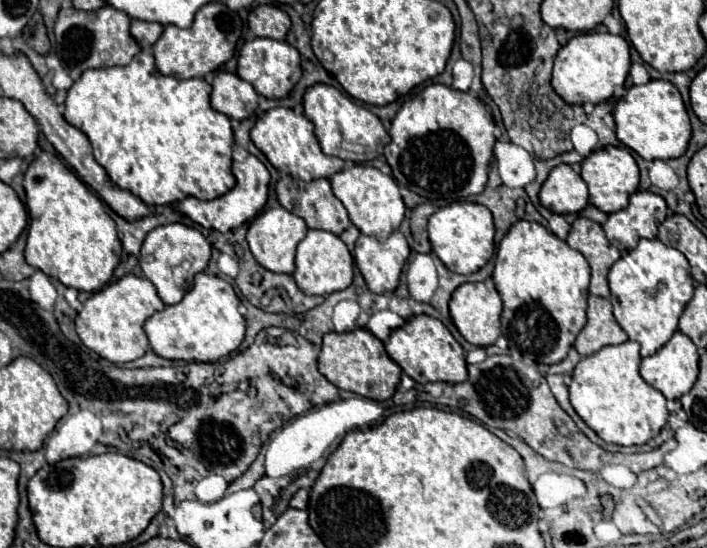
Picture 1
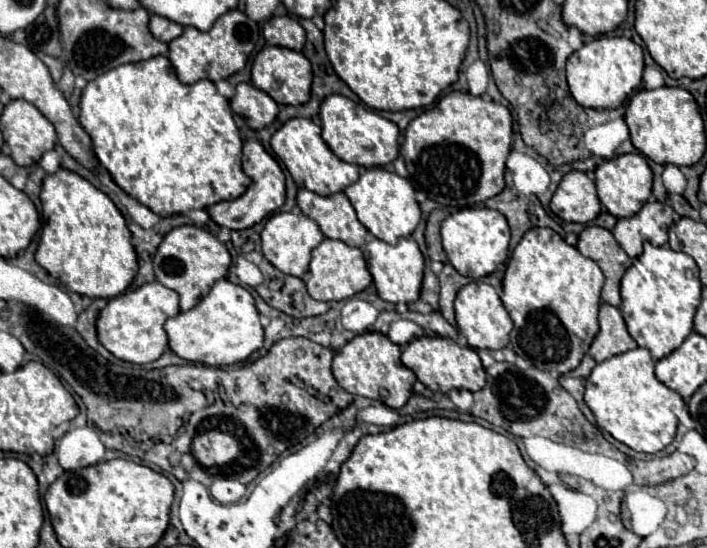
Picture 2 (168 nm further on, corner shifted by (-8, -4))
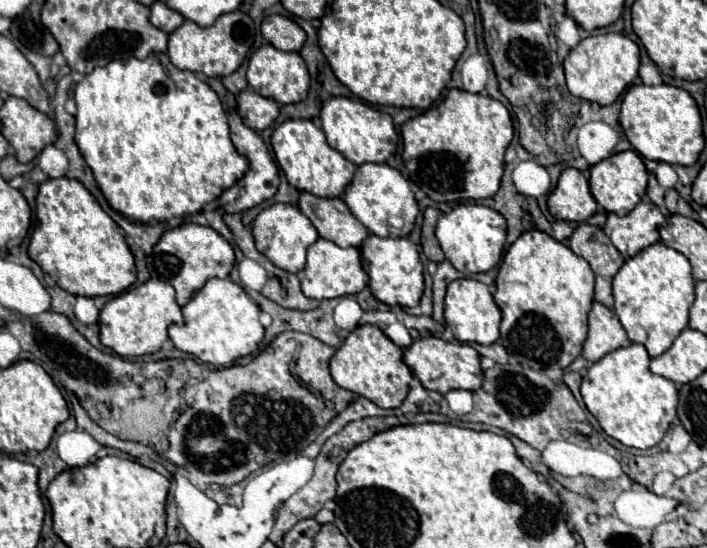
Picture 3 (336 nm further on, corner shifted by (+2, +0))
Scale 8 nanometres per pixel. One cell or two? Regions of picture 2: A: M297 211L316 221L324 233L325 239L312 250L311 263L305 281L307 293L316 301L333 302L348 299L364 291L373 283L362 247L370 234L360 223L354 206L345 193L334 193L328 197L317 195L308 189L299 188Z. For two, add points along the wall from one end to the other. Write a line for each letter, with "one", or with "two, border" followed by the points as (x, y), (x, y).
A: two, border (325, 238), (343, 240), (351, 246), (361, 248)

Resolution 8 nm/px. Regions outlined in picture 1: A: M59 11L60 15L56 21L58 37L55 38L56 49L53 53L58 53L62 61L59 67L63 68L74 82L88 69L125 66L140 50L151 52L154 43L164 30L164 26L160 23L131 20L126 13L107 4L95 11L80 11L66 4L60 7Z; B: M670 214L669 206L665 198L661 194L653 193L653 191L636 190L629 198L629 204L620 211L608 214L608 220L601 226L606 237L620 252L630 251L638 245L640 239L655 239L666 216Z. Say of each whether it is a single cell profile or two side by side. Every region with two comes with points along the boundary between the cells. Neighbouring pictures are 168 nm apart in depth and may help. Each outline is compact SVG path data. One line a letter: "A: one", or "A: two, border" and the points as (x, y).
A: two, border (131, 20), (129, 25), (130, 35), (141, 49)
B: one

